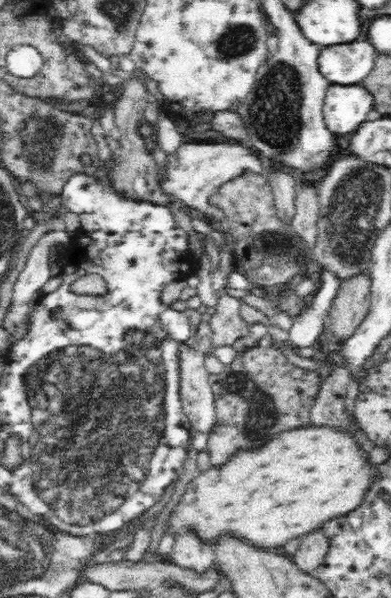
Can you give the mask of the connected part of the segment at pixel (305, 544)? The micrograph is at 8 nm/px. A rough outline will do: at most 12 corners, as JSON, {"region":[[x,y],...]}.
{"region":[[321,531],[303,537],[291,559],[303,573],[322,565],[327,538]]}

